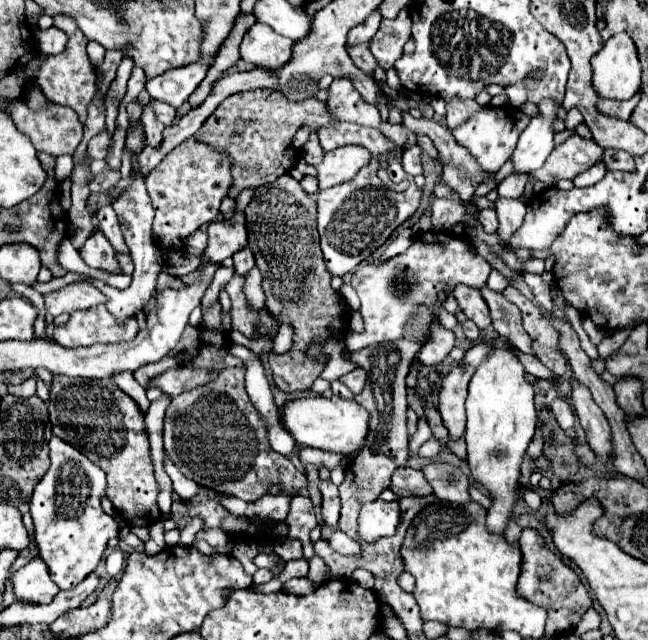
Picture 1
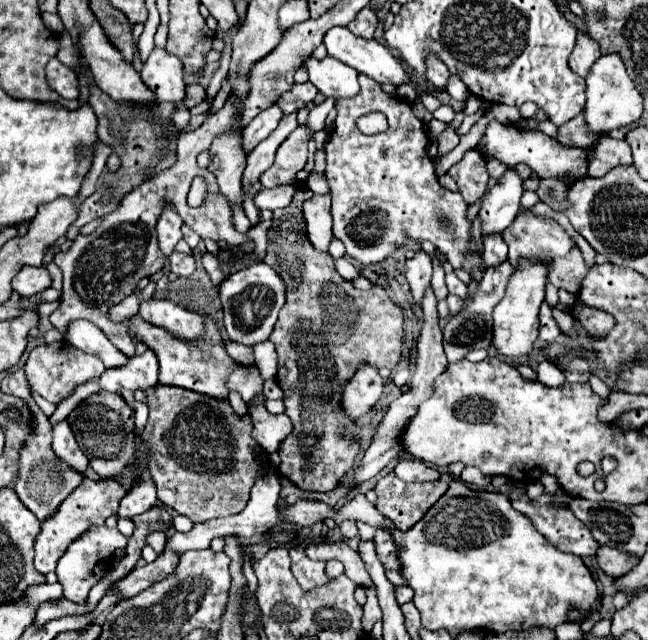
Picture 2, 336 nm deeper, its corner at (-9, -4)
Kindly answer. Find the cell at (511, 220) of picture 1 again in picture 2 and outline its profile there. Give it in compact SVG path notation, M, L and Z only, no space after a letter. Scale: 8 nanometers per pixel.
M508 261L498 267L490 267L484 273L482 281L478 283L472 299L466 303L466 309L462 309L460 313L456 313L448 319L448 323L444 327L444 351L446 351L446 357L450 363L464 359L466 353L472 349L488 349L492 345L492 309L504 297L504 289L506 289L506 283L508 283L508 277L512 275L512 271L514 271L514 267Z

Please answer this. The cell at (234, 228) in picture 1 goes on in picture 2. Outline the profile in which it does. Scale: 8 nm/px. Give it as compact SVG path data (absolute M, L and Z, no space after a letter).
M292 181L288 185L282 185L282 187L272 187L272 189L262 189L258 195L256 195L256 205L260 209L284 209L292 203L292 197L294 197L294 191L298 189L298 181Z

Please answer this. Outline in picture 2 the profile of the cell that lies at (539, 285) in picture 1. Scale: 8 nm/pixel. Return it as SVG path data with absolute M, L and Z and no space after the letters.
M544 303L540 307L540 335L538 335L538 339L542 339L544 343L552 343L552 341L556 341L556 337L560 333L562 331L552 317L552 307L548 303Z

